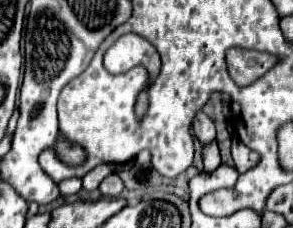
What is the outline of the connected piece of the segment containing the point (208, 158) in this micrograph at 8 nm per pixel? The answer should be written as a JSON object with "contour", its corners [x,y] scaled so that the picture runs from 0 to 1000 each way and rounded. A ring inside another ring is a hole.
{"contour":[[[720,627],[720,636],[693,645],[693,715],[700,715],[700,759],[706,750],[734,750],[741,724],[754,724],[741,627]]]}

